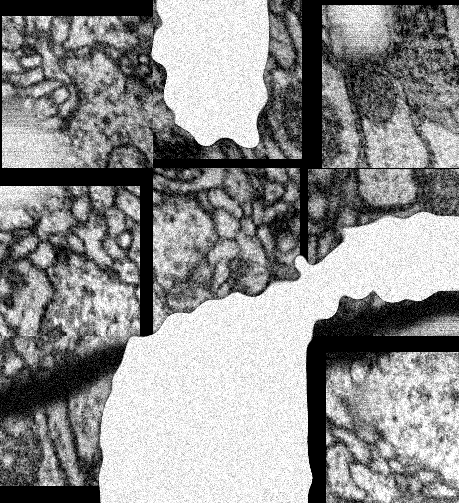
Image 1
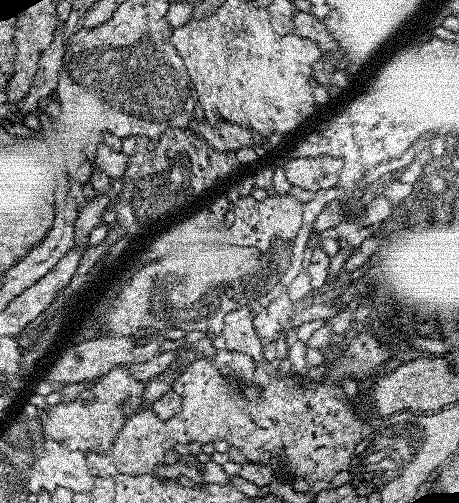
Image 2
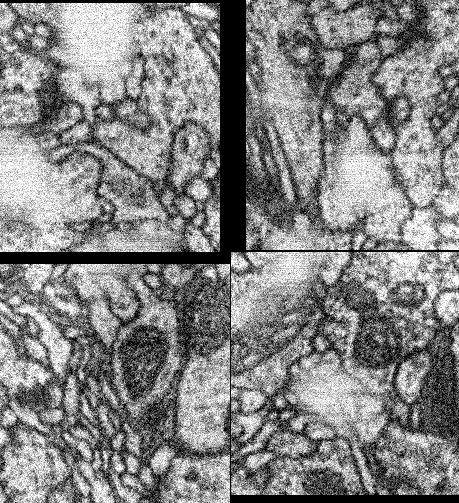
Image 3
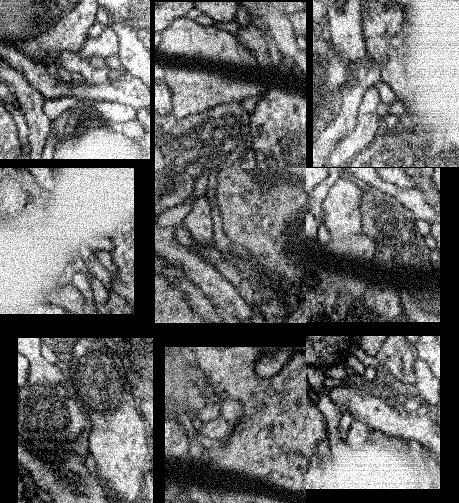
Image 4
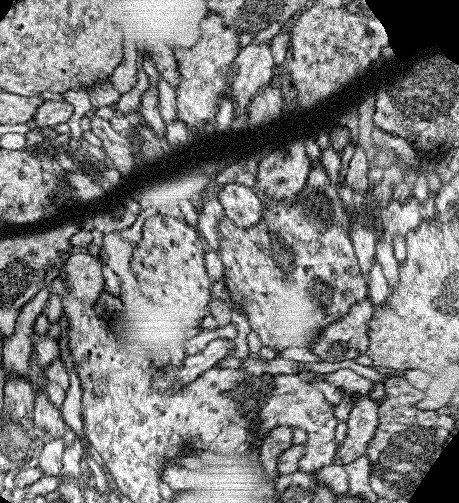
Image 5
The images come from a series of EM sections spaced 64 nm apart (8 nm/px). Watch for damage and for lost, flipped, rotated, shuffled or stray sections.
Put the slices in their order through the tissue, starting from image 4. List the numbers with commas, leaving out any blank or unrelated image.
4, 2, 3, 1, 5

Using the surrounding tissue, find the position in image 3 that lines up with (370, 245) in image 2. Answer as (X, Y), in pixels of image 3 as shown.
(70, 381)

